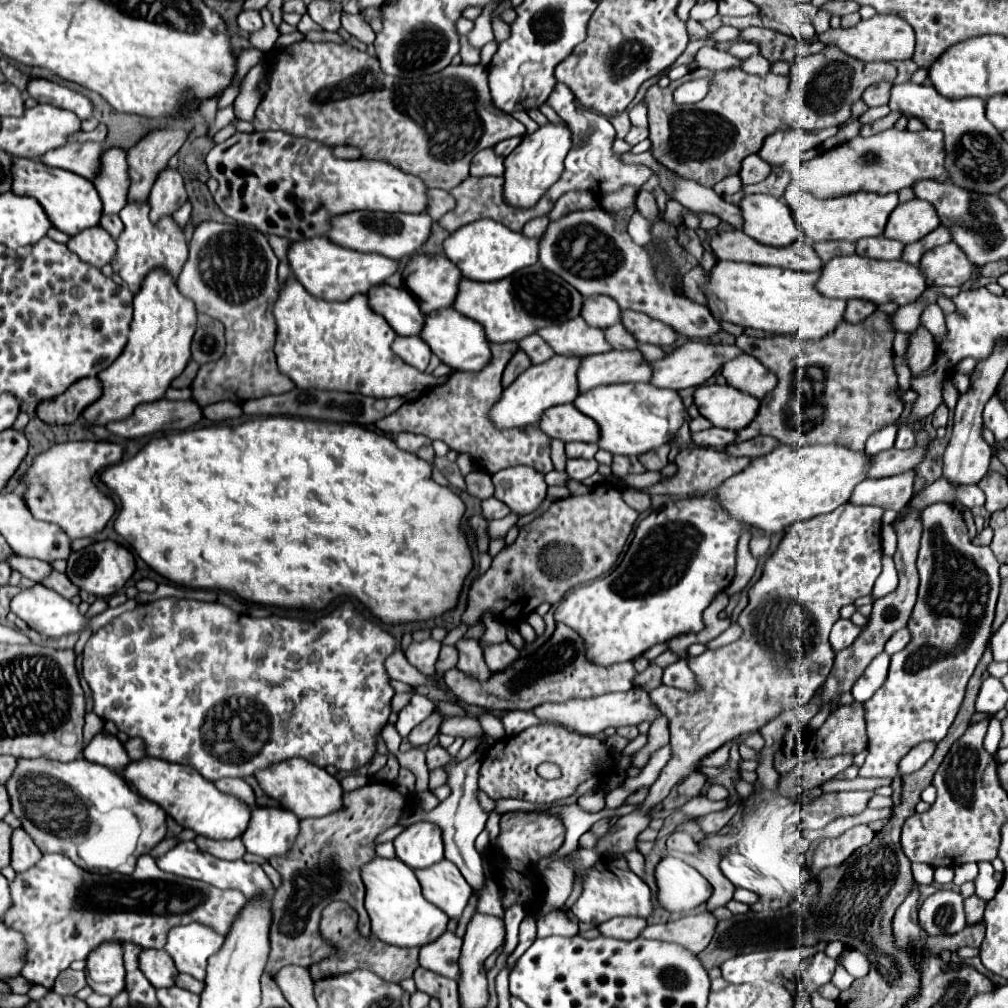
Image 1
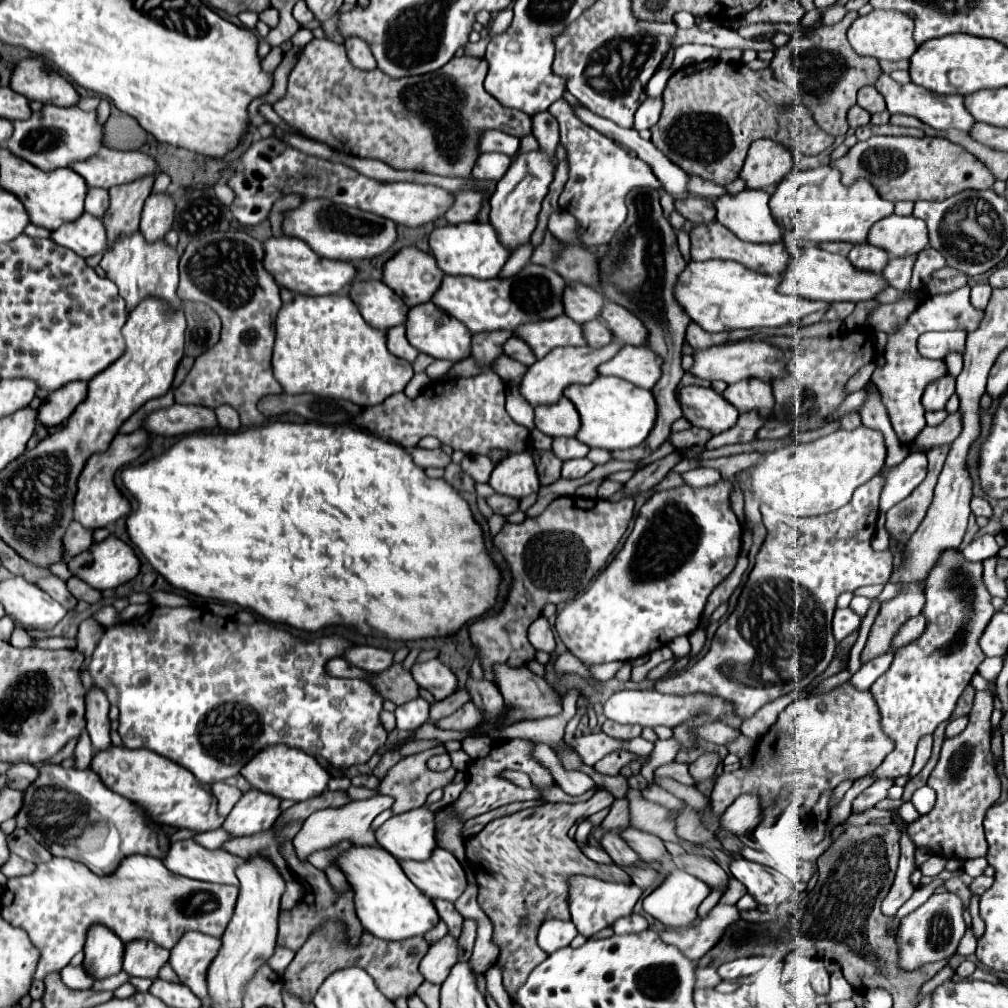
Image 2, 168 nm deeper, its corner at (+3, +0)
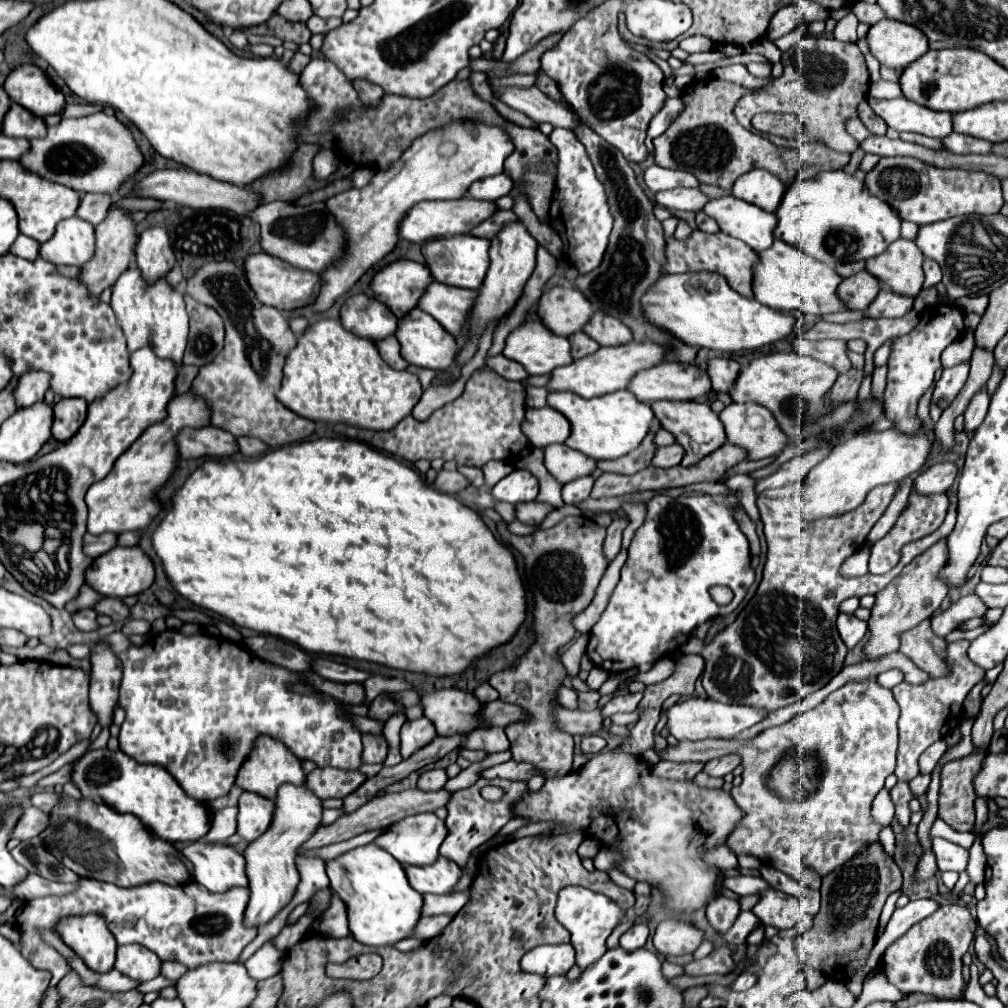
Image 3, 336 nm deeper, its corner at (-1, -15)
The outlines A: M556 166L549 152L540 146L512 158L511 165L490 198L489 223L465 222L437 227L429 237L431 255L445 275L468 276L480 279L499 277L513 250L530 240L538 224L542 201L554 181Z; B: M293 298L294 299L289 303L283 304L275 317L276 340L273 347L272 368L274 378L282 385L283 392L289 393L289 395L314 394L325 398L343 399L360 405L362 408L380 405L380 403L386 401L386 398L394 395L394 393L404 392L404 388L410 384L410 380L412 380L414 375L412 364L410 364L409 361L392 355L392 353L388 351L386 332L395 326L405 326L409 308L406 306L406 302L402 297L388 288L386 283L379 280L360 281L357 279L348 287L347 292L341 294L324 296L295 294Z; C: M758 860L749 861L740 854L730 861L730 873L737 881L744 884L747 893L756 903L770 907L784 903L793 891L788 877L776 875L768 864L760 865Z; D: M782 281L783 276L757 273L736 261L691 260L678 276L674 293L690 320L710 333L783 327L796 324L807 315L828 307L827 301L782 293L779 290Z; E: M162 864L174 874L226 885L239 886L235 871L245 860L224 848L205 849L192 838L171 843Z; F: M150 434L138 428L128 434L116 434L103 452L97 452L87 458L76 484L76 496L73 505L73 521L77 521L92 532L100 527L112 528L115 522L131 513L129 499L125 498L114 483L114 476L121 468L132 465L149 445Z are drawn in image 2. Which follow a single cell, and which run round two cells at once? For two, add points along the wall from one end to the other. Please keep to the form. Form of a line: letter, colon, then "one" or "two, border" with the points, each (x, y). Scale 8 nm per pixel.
A: two, border (489, 222), (495, 230), (497, 237), (512, 250)
B: two, border (347, 292), (361, 316), (371, 326), (382, 328), (386, 331)
C: one
D: one
E: one
F: one

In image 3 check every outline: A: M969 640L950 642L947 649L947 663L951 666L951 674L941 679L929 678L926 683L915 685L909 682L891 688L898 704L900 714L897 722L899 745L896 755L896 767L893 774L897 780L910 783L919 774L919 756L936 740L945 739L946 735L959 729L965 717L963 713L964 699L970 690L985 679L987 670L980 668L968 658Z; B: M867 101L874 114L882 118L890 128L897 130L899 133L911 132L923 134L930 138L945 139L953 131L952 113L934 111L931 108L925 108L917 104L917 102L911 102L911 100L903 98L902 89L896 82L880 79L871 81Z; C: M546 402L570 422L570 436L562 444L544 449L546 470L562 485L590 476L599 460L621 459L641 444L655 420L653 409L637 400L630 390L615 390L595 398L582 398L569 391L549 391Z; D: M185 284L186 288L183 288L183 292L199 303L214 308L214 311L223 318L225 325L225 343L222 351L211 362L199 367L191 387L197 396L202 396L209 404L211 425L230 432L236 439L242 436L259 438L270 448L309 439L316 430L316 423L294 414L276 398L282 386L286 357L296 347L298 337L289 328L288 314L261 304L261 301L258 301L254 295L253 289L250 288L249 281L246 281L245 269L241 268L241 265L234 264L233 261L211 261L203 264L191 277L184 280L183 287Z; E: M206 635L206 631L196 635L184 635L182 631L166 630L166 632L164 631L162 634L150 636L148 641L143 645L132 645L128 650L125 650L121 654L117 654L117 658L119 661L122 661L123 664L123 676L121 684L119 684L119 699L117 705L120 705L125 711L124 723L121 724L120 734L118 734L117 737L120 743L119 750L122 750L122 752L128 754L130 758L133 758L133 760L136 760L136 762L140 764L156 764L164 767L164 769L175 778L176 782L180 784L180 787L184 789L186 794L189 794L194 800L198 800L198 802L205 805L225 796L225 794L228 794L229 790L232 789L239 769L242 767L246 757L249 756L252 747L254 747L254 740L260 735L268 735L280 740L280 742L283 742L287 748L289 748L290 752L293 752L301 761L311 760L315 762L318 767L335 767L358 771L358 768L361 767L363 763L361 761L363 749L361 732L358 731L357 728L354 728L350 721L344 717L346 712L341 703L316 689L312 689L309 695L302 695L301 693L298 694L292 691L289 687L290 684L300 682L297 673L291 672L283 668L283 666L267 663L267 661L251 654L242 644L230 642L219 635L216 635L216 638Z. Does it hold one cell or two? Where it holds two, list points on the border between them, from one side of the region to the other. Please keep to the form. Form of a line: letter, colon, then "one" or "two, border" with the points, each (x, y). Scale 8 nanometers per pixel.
A: one
B: two, border (902, 97), (884, 98), (867, 98)
C: two, border (563, 443), (580, 451), (597, 460)
D: one
E: one

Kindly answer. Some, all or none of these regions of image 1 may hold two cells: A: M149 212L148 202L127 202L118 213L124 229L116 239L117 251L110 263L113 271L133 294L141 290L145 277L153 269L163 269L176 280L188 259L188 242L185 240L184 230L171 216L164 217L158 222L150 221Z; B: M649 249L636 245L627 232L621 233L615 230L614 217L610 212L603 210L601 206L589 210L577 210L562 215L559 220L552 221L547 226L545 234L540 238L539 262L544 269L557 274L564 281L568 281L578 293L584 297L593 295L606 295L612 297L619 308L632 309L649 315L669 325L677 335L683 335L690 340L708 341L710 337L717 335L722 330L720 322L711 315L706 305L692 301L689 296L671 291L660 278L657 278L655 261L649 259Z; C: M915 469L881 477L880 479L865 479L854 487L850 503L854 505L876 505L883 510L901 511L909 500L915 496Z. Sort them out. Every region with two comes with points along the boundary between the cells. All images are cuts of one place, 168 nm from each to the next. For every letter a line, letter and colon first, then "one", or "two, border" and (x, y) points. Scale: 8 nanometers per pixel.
A: one
B: one
C: one

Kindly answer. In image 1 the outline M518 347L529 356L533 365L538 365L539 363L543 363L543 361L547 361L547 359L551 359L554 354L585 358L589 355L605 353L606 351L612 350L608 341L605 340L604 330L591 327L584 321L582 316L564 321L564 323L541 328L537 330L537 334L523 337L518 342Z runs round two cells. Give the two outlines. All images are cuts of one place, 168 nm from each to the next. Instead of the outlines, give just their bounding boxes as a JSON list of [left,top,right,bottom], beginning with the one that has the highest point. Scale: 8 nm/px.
[[537,316,612,358],[518,334,554,365]]

